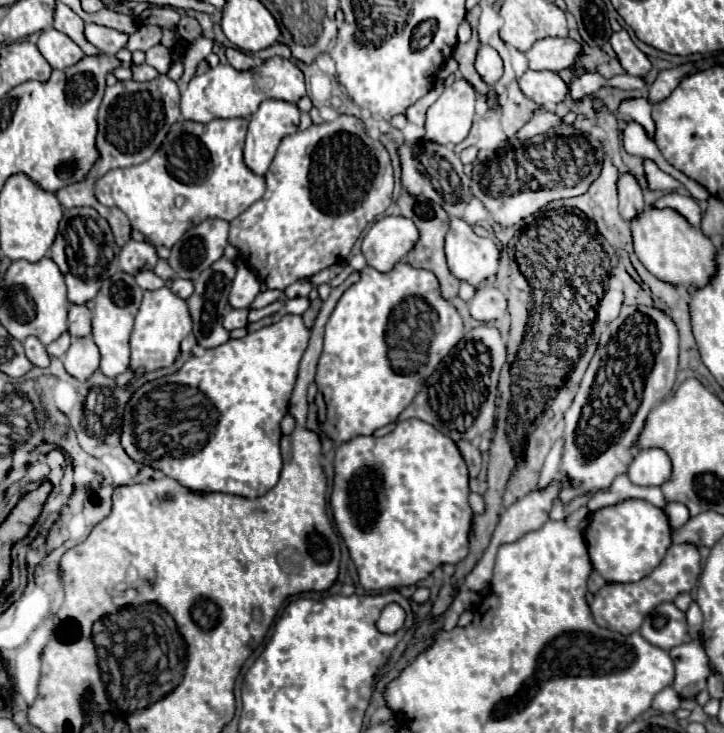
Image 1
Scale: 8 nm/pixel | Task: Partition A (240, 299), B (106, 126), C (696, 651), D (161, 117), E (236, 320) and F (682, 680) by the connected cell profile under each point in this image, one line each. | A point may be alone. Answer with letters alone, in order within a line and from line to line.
A
B D
C F
E

